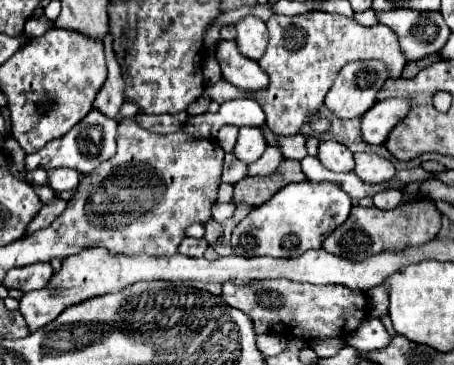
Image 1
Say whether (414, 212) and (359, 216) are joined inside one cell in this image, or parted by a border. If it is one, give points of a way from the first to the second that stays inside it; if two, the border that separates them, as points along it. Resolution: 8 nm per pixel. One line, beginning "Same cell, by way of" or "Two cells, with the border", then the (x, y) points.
Same cell, by way of (366, 221)

